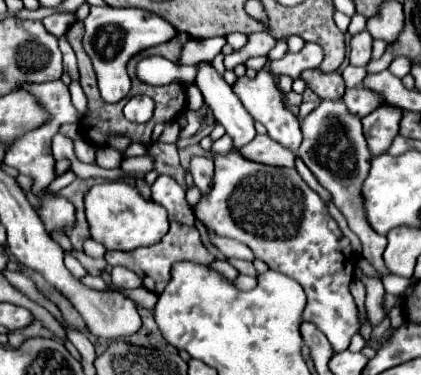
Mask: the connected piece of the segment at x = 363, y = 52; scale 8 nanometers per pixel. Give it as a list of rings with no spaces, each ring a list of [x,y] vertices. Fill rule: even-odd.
[[[364,30],[350,38],[350,64],[352,66],[366,66],[372,58],[372,36]]]

